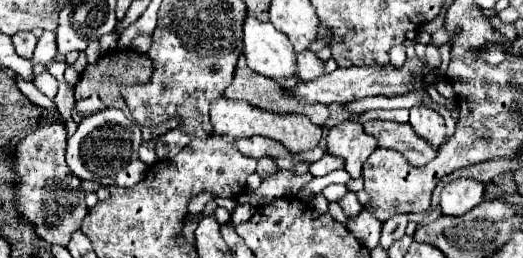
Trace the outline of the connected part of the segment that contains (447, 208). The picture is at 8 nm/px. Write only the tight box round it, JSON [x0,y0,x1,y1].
[440,178,484,216]

